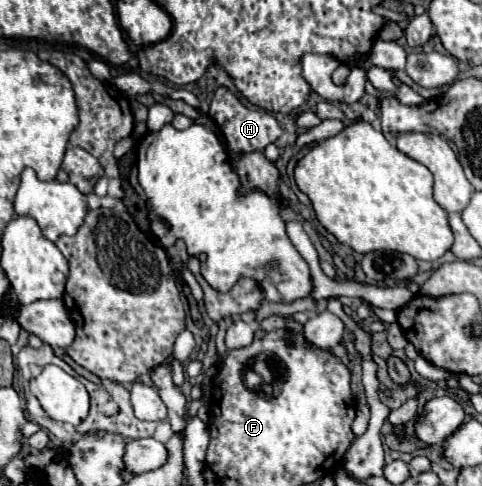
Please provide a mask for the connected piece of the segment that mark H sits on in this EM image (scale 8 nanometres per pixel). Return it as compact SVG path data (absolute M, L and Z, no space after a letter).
M220 86L214 92L214 98L210 102L210 110L208 116L216 122L216 126L222 130L224 138L234 144L230 146L230 152L240 154L240 152L252 152L252 150L264 150L270 142L276 142L282 136L282 124L266 110L260 108L248 108L244 106L238 96L228 90L226 86Z

